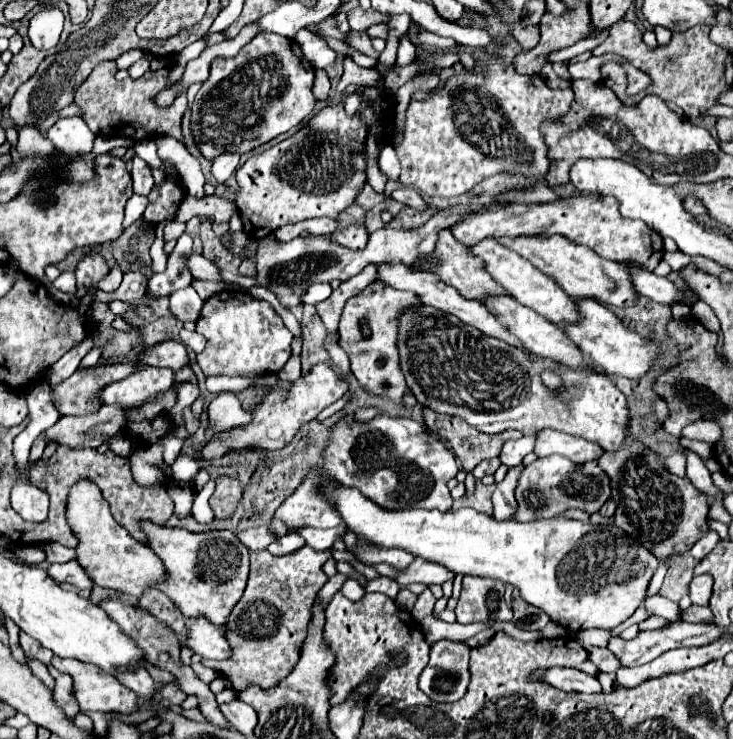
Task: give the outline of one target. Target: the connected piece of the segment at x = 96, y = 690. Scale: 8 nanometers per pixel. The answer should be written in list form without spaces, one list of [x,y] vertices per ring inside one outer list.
[[[53,656],[51,664],[73,678],[75,696],[83,712],[99,710],[99,712],[117,712],[117,714],[131,714],[137,712],[137,698],[127,690],[117,678],[107,674],[99,674],[89,664],[75,662],[71,658]]]

